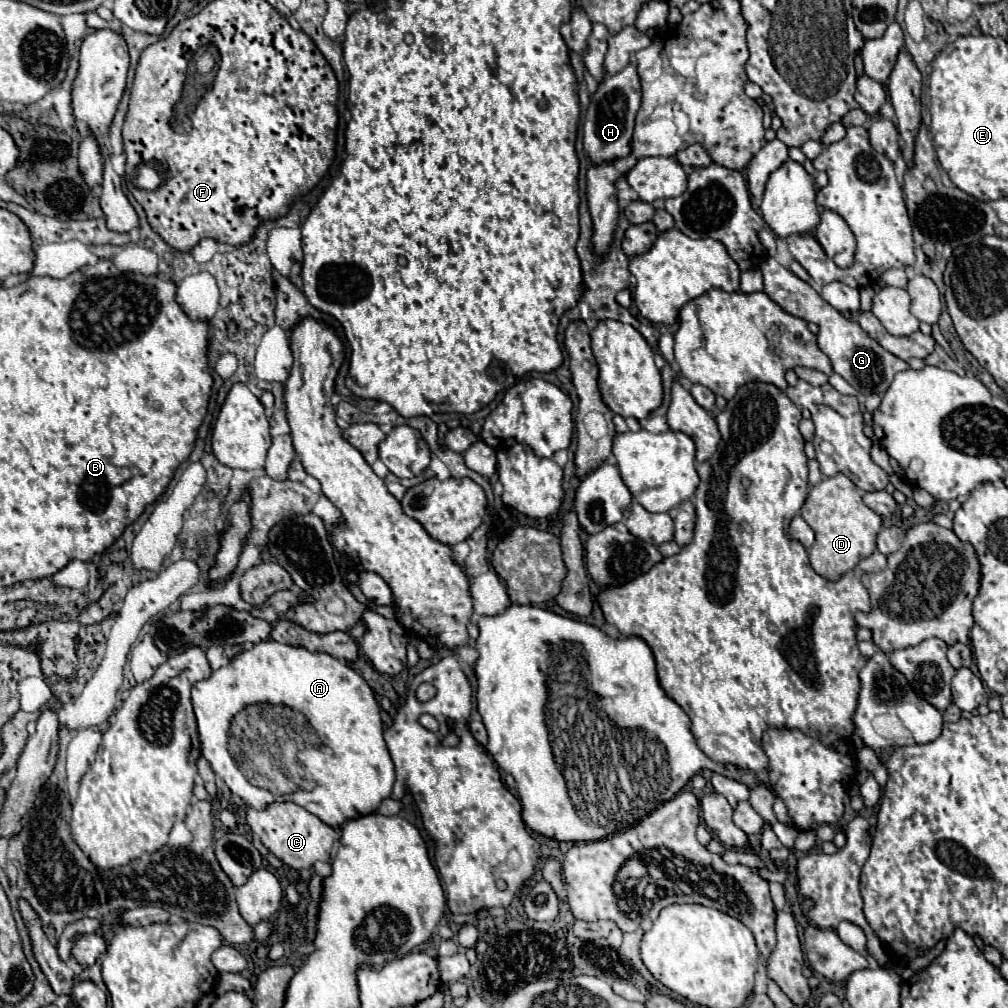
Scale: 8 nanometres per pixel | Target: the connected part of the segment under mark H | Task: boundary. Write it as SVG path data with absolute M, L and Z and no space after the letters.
M631 61L617 75L605 77L597 91L591 95L591 103L583 127L585 153L593 163L605 163L613 159L627 157L631 151L631 135L635 125L635 115L641 105L641 81L637 75L637 63Z

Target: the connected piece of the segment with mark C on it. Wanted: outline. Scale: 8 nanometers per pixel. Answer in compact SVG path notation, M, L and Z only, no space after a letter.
M271 803L261 811L247 807L247 823L255 835L263 841L263 845L285 865L293 869L307 869L315 861L329 861L329 851L337 833L333 827L325 825L319 817L299 807L297 803Z

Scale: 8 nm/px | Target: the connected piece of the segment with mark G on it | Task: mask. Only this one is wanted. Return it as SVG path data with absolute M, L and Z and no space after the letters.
M769 257L761 265L761 273L765 279L763 291L767 291L775 303L779 303L787 313L819 325L817 341L819 341L821 351L829 357L833 371L837 375L841 375L843 379L847 379L859 393L883 395L887 391L887 387L891 385L895 373L909 369L909 365L905 361L891 355L875 339L871 339L867 335L867 331L863 331L863 327L859 327L857 321L847 319L847 317L843 317L843 313L835 311L835 307L831 307L807 281L799 279L793 271L785 269L773 257Z

